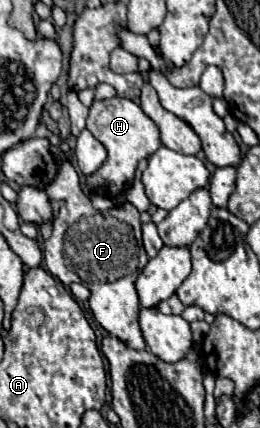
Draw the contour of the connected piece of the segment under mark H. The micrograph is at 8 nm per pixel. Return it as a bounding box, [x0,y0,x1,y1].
[87,98,159,200]

